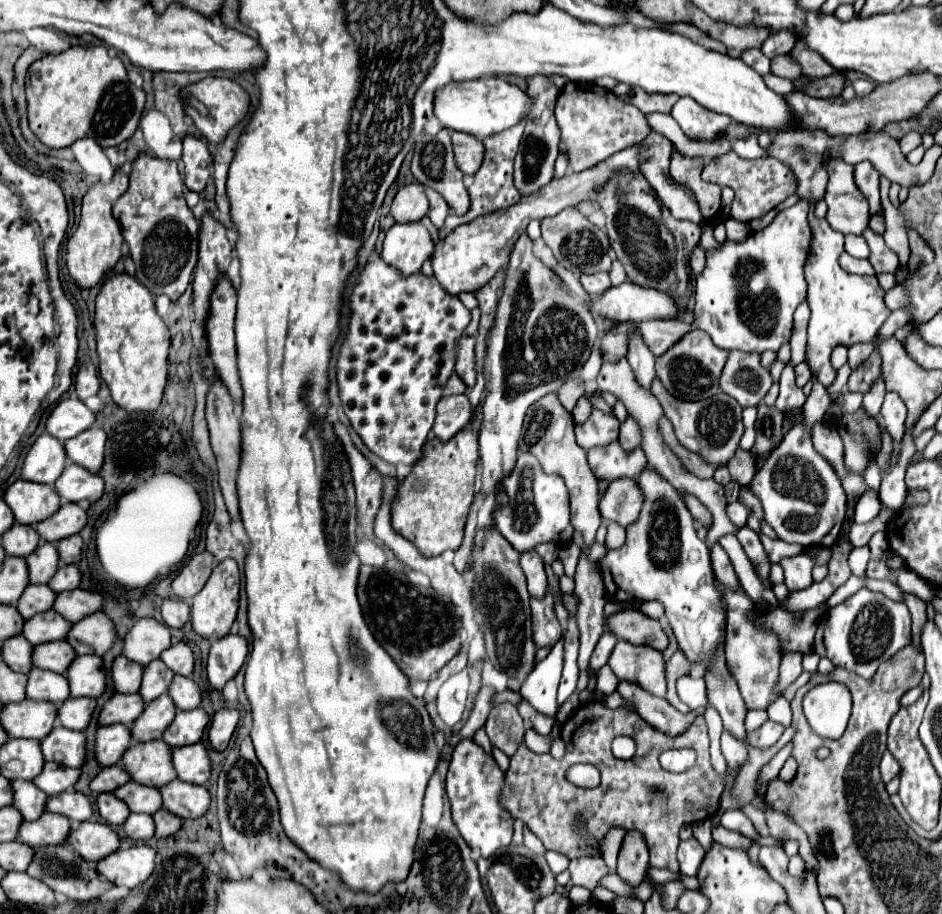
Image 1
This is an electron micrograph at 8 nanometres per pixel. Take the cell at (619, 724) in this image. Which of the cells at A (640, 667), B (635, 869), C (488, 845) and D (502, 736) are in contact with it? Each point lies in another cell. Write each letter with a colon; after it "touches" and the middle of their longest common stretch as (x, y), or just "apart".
A: apart
B: touches (645, 844)
C: touches (502, 797)
D: touches (516, 748)

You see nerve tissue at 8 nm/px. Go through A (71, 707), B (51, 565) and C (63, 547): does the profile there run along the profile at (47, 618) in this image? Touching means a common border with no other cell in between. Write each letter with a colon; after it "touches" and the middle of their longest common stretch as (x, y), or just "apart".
A: apart
B: apart
C: apart

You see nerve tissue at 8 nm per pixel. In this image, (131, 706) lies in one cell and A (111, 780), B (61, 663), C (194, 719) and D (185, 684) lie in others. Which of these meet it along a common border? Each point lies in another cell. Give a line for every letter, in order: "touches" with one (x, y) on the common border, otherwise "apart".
A: apart
B: apart
C: apart
D: apart

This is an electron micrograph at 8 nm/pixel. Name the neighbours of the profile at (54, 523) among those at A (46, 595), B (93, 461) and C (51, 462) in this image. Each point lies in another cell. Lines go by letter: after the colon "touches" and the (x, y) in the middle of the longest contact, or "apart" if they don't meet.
A: apart
B: apart
C: apart

